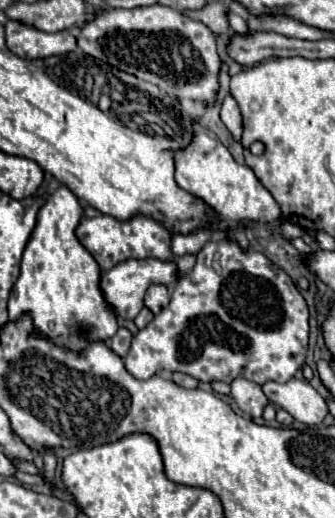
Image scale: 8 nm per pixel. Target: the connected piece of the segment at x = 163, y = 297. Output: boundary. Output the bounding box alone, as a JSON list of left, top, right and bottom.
[145,285,171,315]

